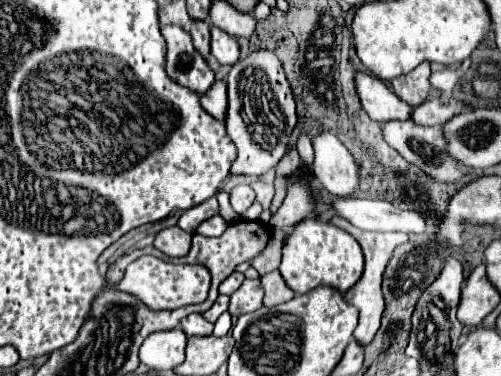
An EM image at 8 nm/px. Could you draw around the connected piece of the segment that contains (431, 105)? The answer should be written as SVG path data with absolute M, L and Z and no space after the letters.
M440 96L434 100L426 100L412 110L412 120L422 126L442 126L444 120L462 112L462 102L450 96Z

